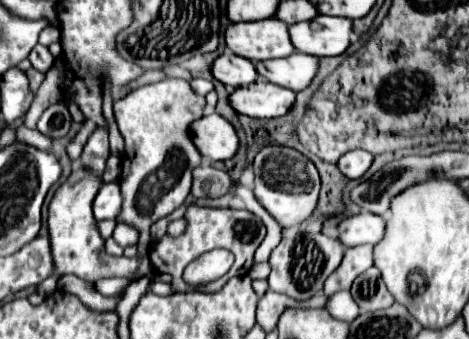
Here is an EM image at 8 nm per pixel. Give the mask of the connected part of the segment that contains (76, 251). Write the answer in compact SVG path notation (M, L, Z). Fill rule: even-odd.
M76 168L68 176L68 180L56 190L48 208L50 244L52 244L56 274L38 284L38 294L50 296L56 290L56 282L62 274L76 274L76 276L82 276L84 280L92 280L92 284L98 278L126 276L132 280L132 276L138 276L140 258L126 258L126 256L114 258L104 252L104 240L96 230L96 220L92 214L92 200L96 198L96 192L100 190L100 186L102 186L102 180L94 172L90 172L88 168Z

